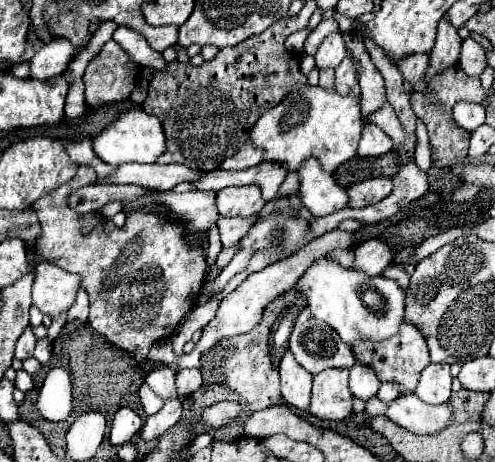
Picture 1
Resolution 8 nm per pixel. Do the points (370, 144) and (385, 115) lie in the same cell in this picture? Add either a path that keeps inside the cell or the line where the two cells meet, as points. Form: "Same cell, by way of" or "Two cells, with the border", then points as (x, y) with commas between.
Two cells, with the border (367, 123), (372, 123), (376, 126), (379, 126), (386, 134), (388, 134), (390, 138), (392, 138), (392, 140), (394, 141), (394, 146), (396, 148)

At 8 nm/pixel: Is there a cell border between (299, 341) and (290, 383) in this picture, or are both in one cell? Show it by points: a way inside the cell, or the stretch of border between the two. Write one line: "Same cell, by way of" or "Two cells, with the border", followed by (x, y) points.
Two cells, with the border (288, 348), (290, 349), (290, 352), (294, 355), (295, 361), (298, 362), (298, 364), (302, 366), (304, 370), (307, 370), (307, 373), (313, 375)

